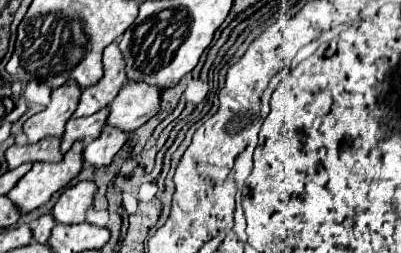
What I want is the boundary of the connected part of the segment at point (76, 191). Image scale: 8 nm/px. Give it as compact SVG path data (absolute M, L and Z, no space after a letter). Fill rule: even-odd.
M78 181L72 187L66 187L60 199L56 201L52 215L58 223L82 223L86 219L86 211L94 205L94 195L98 187L94 181Z

